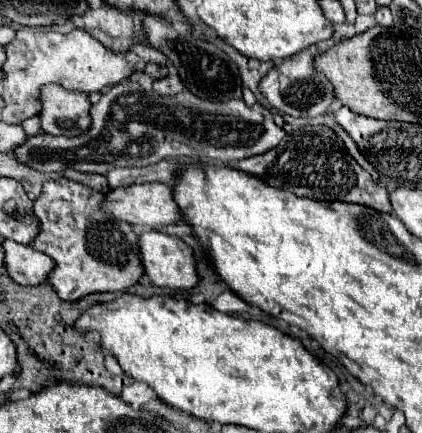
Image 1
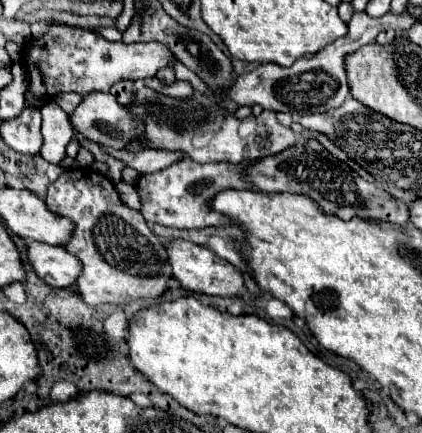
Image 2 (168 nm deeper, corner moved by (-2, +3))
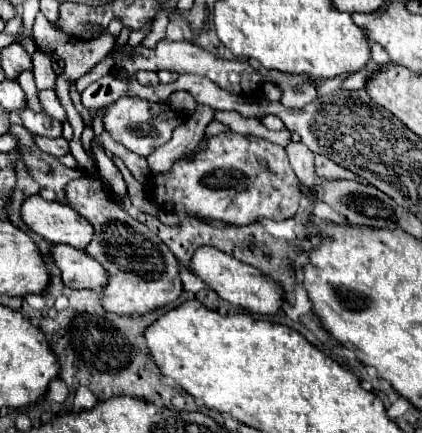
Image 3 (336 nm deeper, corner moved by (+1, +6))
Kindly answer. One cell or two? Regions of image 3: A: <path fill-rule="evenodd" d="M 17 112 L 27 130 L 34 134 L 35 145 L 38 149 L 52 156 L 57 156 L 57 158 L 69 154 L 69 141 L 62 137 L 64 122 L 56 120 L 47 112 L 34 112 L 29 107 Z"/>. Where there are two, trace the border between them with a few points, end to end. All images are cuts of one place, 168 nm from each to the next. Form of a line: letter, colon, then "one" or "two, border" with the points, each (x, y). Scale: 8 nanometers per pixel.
A: two, border (34, 135), (41, 134), (52, 138), (61, 137)

